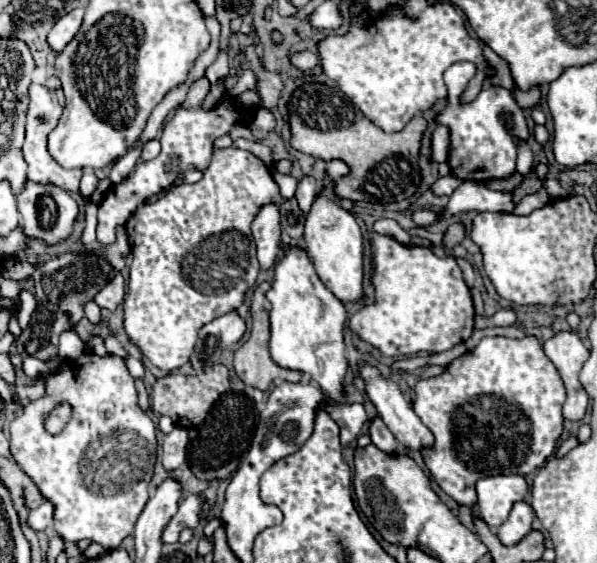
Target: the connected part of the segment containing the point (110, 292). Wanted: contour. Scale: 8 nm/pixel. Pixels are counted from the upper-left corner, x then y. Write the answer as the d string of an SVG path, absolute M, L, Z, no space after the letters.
M120 273L94 297L94 301L100 307L106 307L110 311L114 311L122 303L122 299L124 299L124 279Z

